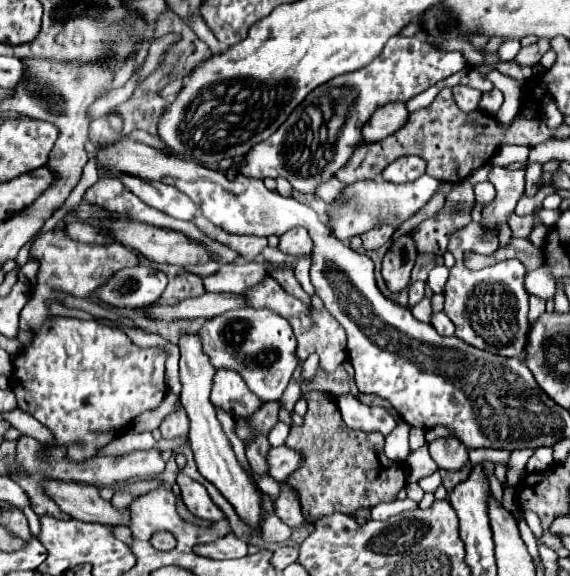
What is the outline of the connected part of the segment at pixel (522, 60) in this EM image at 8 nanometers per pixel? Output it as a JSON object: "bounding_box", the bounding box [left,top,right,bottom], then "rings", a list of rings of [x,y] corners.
{"bounding_box":[515,39,551,67],"rings":[[[539,39],[535,45],[523,47],[523,49],[519,51],[519,55],[515,57],[515,61],[517,61],[521,67],[525,67],[525,65],[537,65],[539,59],[541,59],[541,55],[543,55],[545,51],[549,51],[549,49],[551,49],[549,41],[547,41],[547,39]]]}

